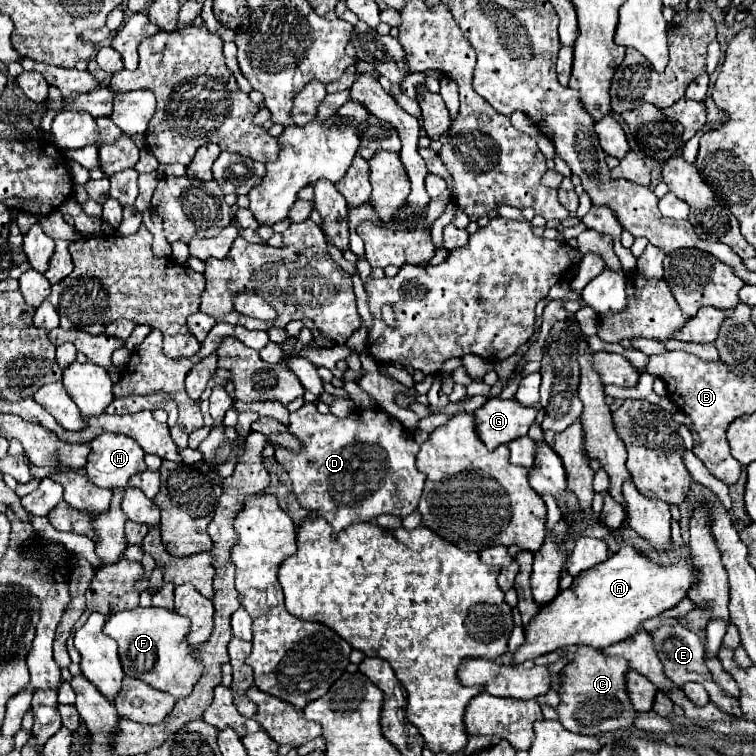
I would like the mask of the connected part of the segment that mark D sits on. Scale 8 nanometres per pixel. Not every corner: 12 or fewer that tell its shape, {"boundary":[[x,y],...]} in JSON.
{"boundary":[[306,402],[276,446],[298,502],[340,532],[418,508],[420,446],[382,408]]}

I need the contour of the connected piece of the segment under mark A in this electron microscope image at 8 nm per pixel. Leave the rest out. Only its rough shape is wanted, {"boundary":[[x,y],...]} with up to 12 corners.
{"boundary":[[632,546],[578,574],[524,628],[518,666],[606,648],[674,608],[696,572]]}

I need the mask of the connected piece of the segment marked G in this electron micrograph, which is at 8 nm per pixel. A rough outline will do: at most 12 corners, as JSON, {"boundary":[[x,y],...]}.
{"boundary":[[488,398],[474,412],[488,450],[526,436],[534,408]]}

